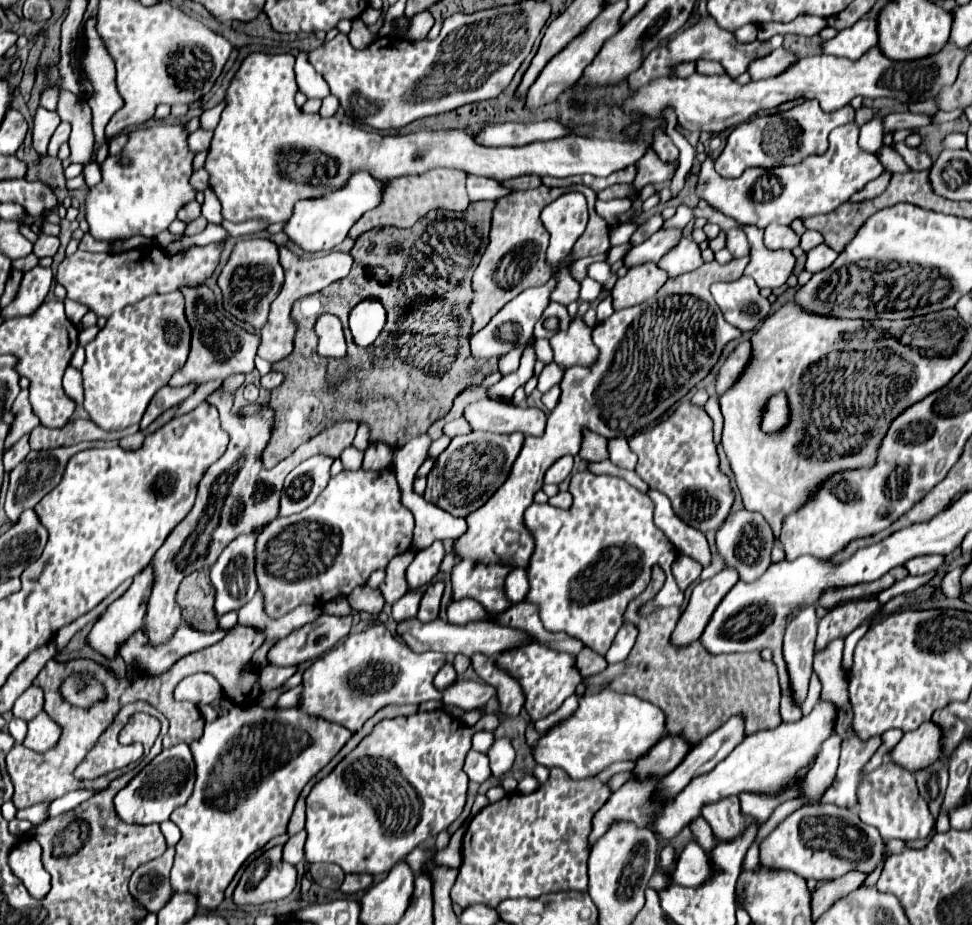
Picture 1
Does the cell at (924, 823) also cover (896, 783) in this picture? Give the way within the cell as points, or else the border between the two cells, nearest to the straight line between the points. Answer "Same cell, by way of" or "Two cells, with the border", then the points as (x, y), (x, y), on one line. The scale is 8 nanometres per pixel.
Same cell, by way of (905, 797)

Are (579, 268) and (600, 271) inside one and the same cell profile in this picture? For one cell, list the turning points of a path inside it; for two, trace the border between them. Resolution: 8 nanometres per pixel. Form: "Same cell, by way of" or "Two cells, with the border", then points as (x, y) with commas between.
Two cells, with the border (587, 276), (587, 270), (591, 264), (606, 261)

